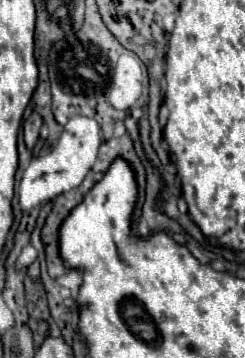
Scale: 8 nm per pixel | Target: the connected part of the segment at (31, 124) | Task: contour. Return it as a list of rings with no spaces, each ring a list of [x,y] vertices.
[[[32,113],[26,121],[24,121],[24,143],[28,149],[34,147],[34,143],[38,141],[38,135],[40,135],[40,127],[42,127],[42,117],[38,113]]]

